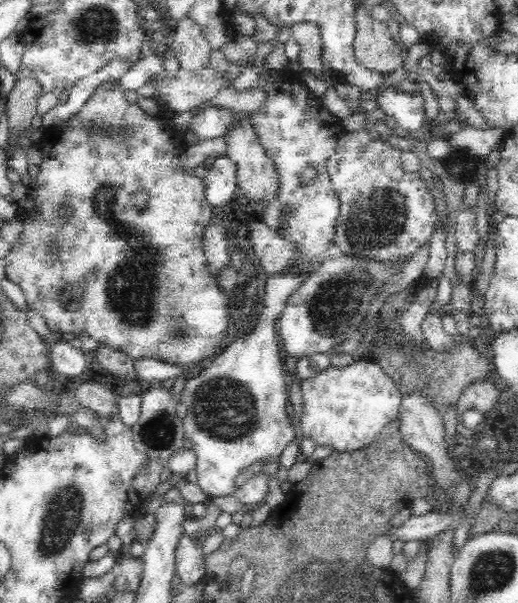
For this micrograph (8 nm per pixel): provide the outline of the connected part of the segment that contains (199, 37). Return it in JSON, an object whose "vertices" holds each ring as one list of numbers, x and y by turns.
{"vertices":[[188,16,176,22,176,34,170,44,170,50,180,62,180,70,194,72,210,66,212,48,200,32,200,28,194,22,190,22]]}

